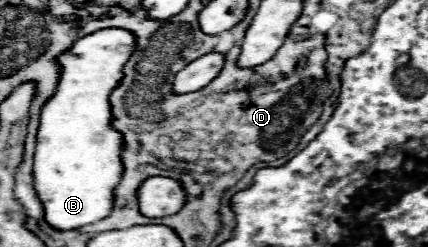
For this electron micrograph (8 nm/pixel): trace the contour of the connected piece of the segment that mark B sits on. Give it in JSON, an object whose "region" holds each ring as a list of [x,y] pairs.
{"region":[[[102,29],[102,31],[90,33],[90,35],[86,35],[86,37],[78,39],[78,41],[74,41],[68,51],[60,53],[60,55],[56,57],[56,63],[58,63],[58,67],[60,67],[60,81],[58,81],[58,87],[56,87],[54,95],[52,95],[52,97],[42,105],[42,109],[40,109],[40,127],[38,127],[36,151],[34,151],[34,187],[36,187],[38,199],[42,201],[42,207],[44,207],[44,221],[46,221],[52,229],[56,229],[56,231],[72,231],[72,229],[78,229],[78,227],[96,223],[96,221],[108,217],[108,213],[110,213],[110,209],[112,209],[114,189],[116,189],[116,185],[120,183],[120,177],[122,177],[122,161],[120,161],[122,135],[112,129],[112,115],[110,115],[108,95],[112,93],[114,87],[118,87],[118,83],[120,83],[120,79],[122,79],[122,67],[124,67],[124,63],[128,61],[128,57],[134,53],[134,49],[136,49],[136,37],[134,37],[130,31],[124,31],[124,29]]]}

